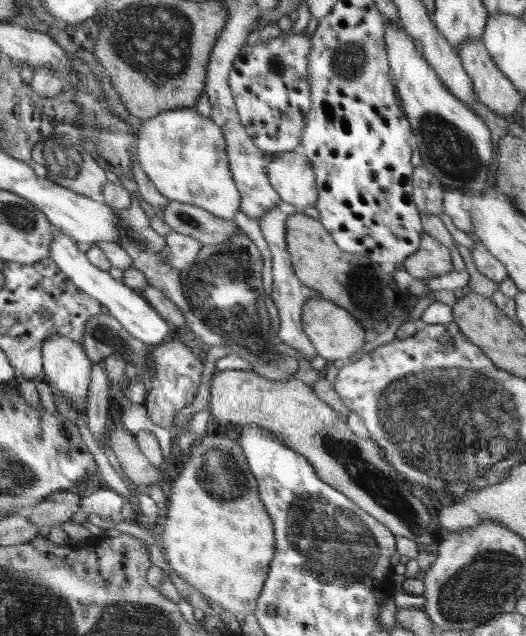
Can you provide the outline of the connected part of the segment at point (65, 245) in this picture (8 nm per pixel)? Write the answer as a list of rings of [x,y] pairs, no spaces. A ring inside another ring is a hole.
[[[58,232],[50,245],[49,258],[65,274],[65,277],[72,281],[77,289],[87,293],[96,301],[101,303],[103,309],[114,319],[117,319],[121,326],[135,339],[144,341],[151,347],[165,343],[163,341],[169,332],[169,323],[157,314],[156,310],[144,300],[140,292],[126,287],[122,280],[114,279],[109,272],[95,267],[85,255],[77,248],[77,241],[73,238]]]

